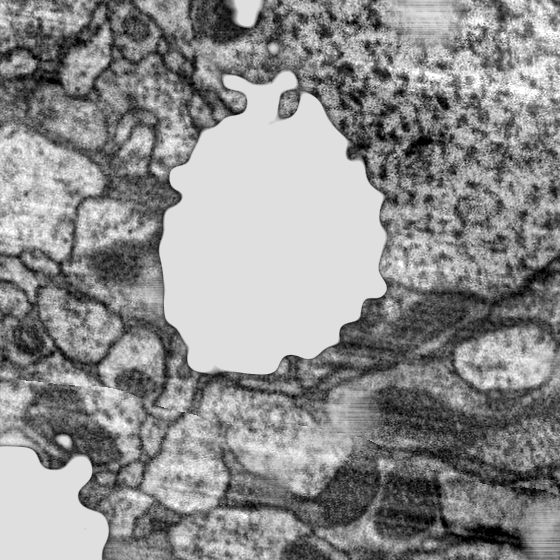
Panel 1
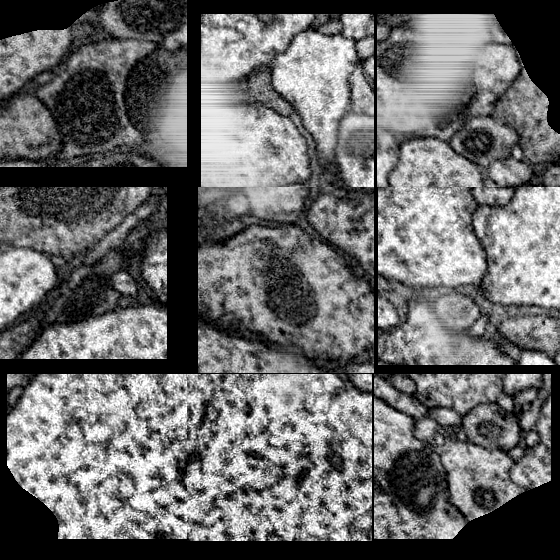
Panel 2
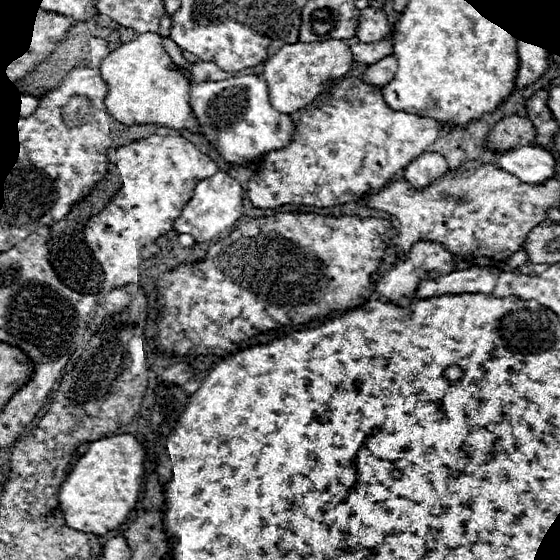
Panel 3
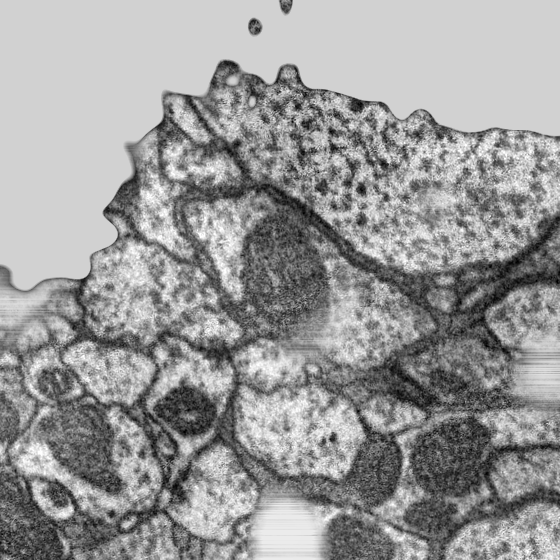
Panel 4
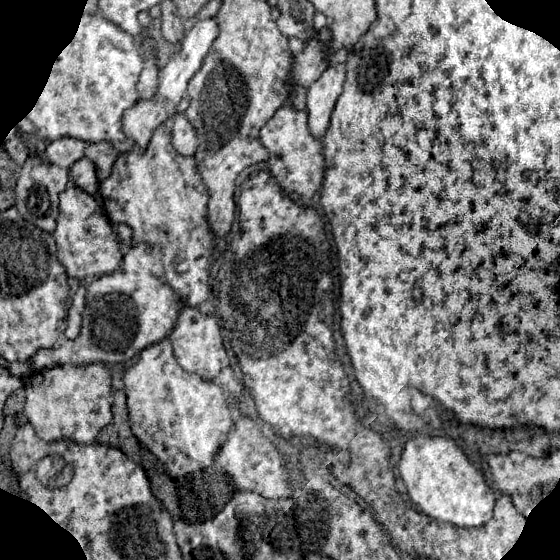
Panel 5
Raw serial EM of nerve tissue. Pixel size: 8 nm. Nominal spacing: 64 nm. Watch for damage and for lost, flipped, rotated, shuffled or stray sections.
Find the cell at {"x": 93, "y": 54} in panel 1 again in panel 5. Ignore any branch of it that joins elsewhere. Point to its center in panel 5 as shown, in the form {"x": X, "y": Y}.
{"x": 141, "y": 122}

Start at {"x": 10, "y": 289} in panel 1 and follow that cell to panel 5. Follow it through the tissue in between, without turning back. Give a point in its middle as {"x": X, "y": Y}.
{"x": 64, "y": 152}

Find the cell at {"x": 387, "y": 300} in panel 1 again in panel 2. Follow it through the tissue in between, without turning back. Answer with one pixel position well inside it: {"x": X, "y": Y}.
{"x": 122, "y": 282}

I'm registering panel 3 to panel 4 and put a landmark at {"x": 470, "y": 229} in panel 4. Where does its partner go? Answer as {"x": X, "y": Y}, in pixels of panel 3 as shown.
{"x": 204, "y": 447}

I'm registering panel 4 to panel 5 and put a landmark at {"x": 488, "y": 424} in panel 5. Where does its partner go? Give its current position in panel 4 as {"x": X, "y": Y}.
{"x": 531, "y": 250}

